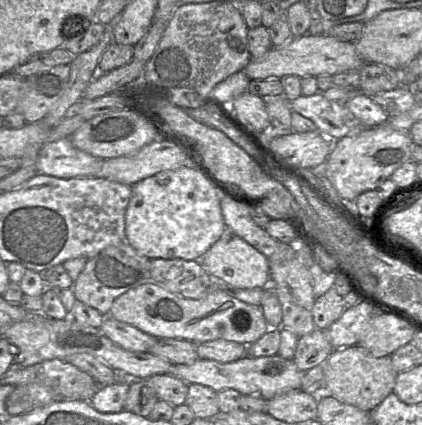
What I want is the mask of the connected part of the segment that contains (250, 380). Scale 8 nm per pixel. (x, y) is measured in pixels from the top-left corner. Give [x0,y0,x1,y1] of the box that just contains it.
[170,354,303,400]

